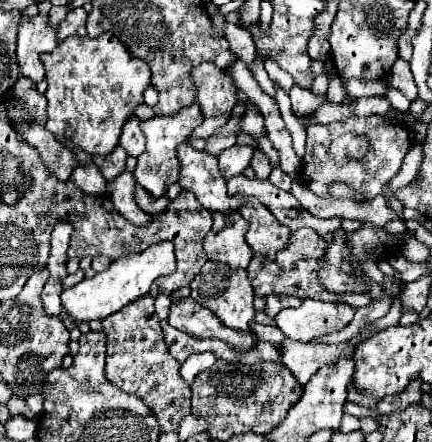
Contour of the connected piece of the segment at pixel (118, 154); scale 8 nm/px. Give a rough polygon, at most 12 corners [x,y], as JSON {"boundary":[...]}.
{"boundary":[[116,147],[106,157],[92,161],[106,177],[114,181],[124,171],[128,153]]}

